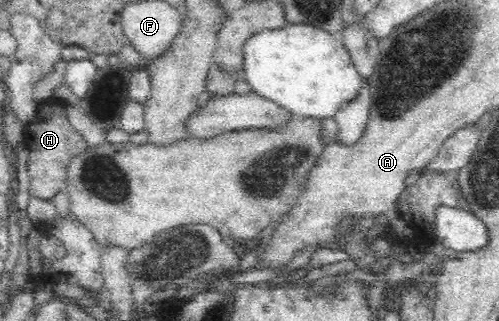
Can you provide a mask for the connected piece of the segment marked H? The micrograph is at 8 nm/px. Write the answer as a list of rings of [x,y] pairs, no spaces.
[[[59,105],[39,107],[31,125],[24,129],[23,141],[29,149],[27,173],[30,183],[30,195],[43,200],[51,200],[59,191],[66,189],[66,177],[70,159],[88,149],[88,142],[68,121]]]

